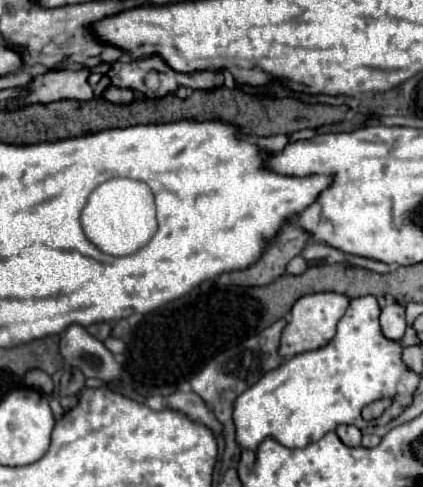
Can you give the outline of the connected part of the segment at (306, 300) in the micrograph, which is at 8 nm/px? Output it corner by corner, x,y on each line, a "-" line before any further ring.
312,293
304,295
296,301
296,305
290,311
290,321
282,333
282,345
280,345
280,355
284,359
290,359
298,353
304,351
314,351
322,345
326,345
334,333
336,333
336,323
340,317
346,313
346,307
350,305
350,297
342,293

